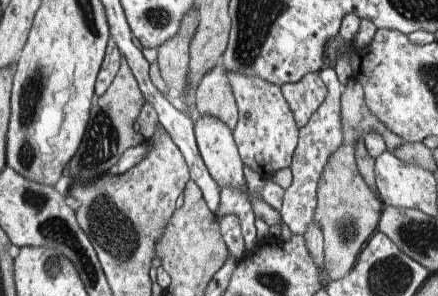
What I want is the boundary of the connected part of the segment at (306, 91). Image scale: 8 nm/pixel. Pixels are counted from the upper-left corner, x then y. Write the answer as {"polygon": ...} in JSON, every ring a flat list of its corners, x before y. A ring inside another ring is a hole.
{"polygon":[[308,73,300,82,283,86,297,126,306,126,312,115,320,109,327,95,327,88,318,73]]}

